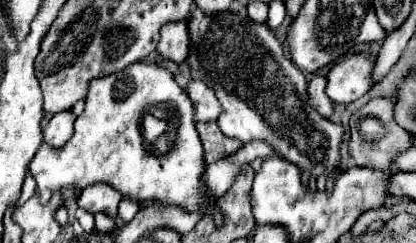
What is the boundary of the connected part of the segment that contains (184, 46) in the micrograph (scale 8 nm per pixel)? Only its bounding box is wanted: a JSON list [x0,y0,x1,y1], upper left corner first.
[155,21,189,63]

